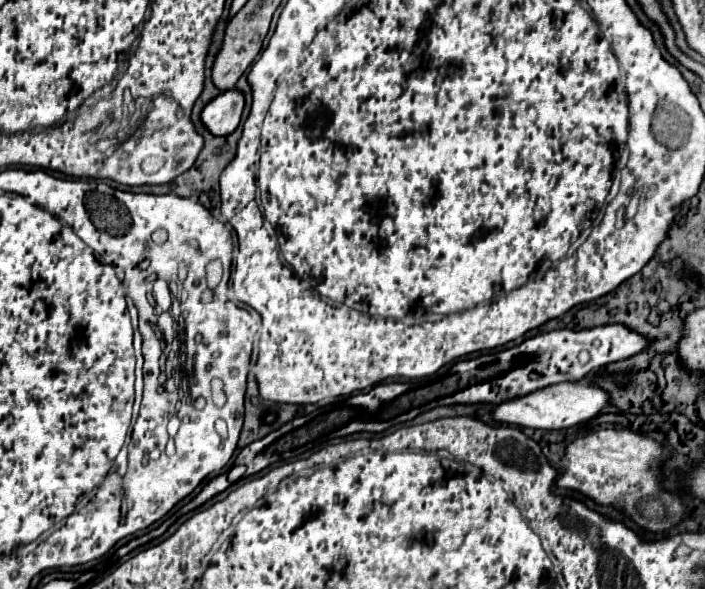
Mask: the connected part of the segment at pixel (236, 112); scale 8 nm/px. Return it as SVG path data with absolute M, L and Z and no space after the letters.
M236 89L220 93L216 99L212 99L200 113L200 121L212 135L230 135L242 117L244 109L244 95Z

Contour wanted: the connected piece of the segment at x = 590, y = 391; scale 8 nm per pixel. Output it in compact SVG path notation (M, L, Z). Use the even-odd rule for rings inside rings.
M558 383L496 405L492 411L492 419L498 423L532 427L532 429L564 429L598 415L598 411L606 403L608 403L608 393L604 393L600 387L592 387L584 383Z

